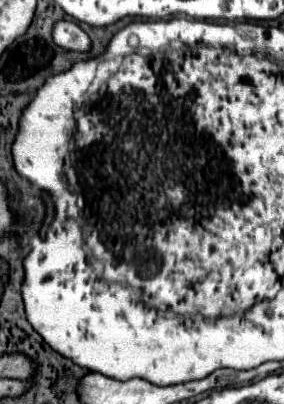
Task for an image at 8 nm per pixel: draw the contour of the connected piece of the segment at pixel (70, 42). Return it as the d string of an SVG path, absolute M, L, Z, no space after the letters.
M58 20L52 26L52 40L64 50L84 52L84 50L90 48L88 34L78 24L74 24L72 20Z

